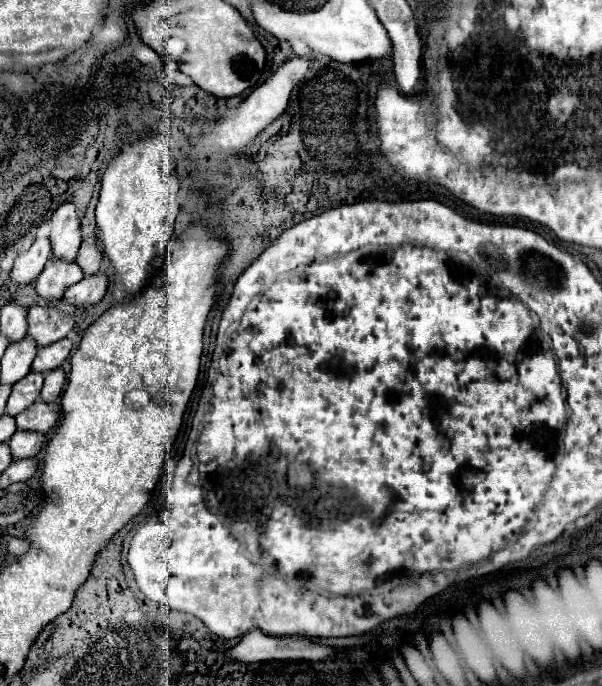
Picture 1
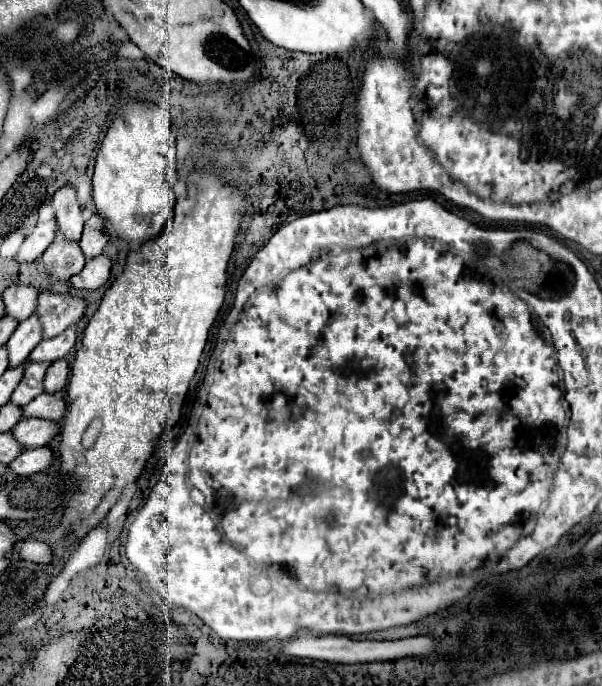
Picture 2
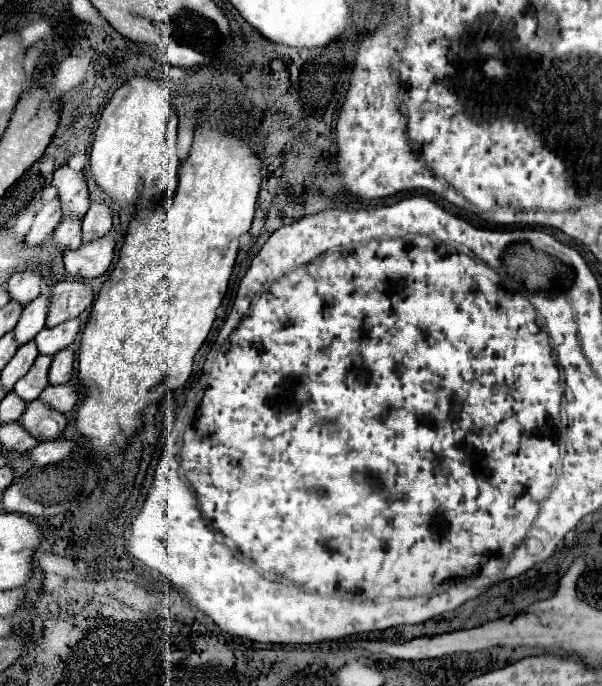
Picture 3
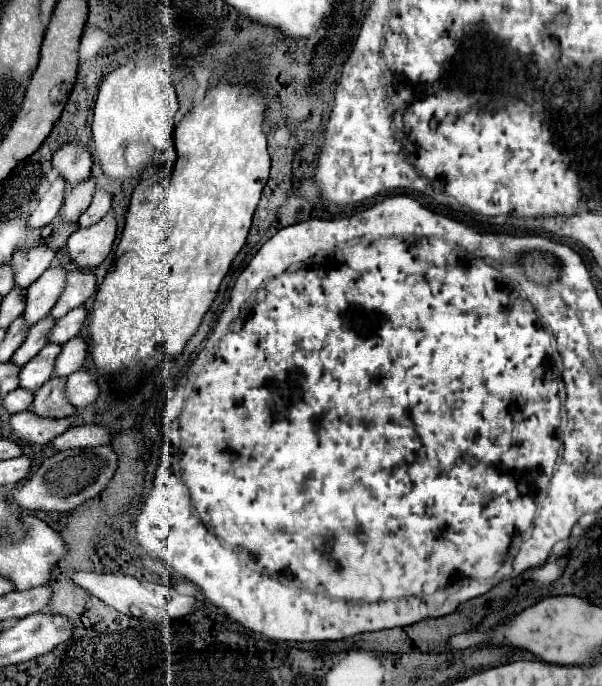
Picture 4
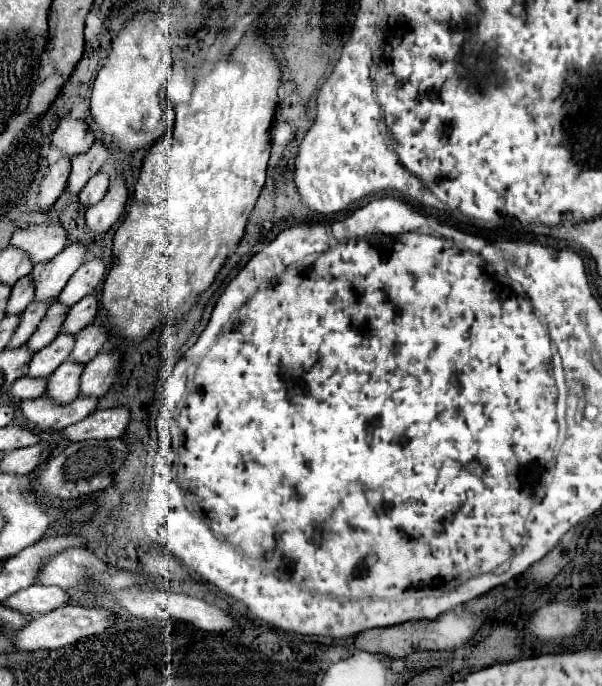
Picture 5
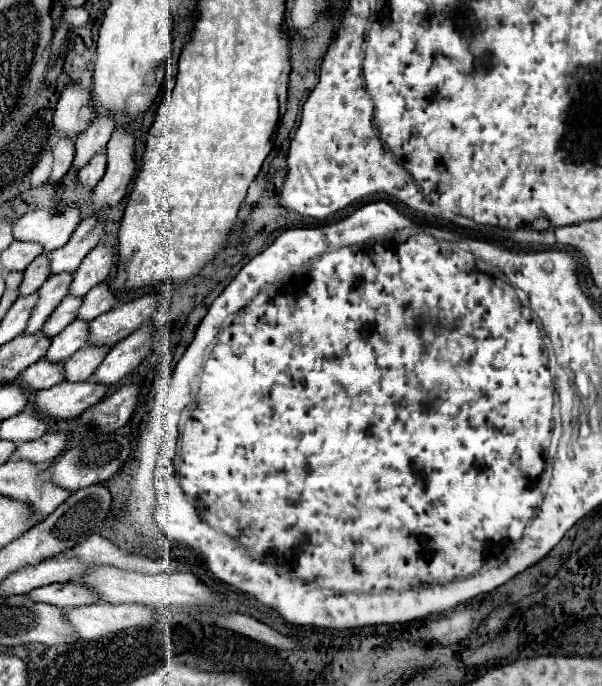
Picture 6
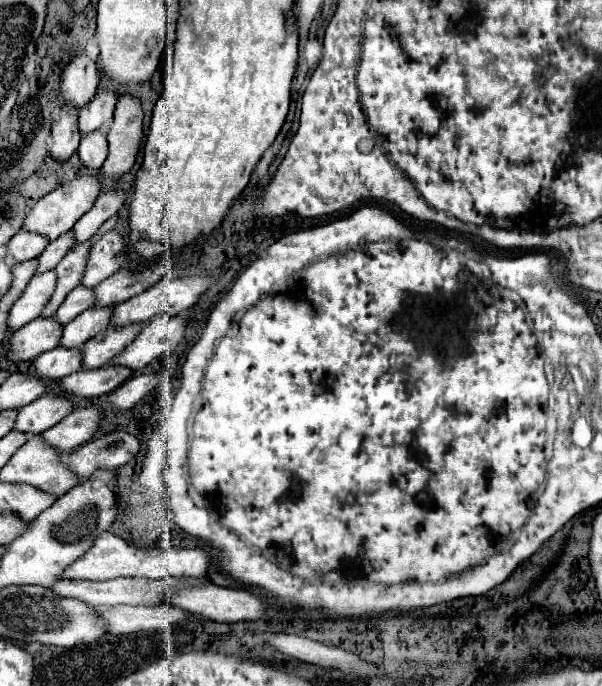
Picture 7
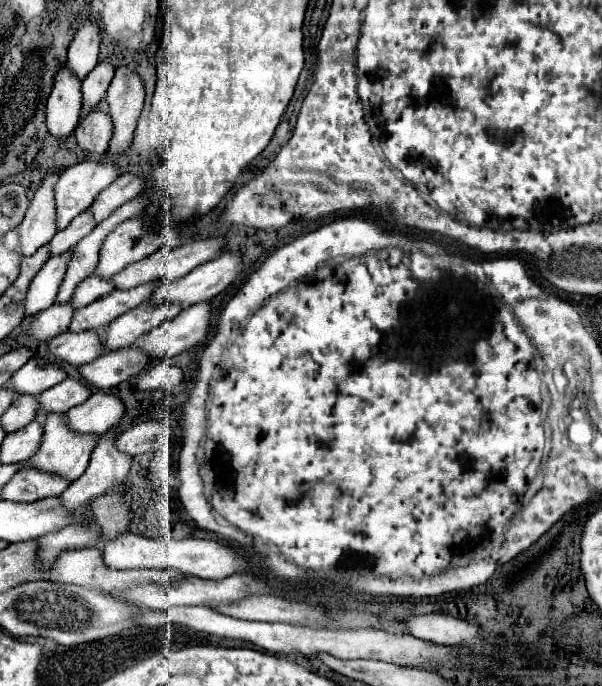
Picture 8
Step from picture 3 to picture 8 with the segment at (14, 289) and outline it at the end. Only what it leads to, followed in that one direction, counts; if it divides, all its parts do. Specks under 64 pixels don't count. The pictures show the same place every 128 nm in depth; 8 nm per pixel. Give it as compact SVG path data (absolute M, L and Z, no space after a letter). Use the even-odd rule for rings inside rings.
M82 162L66 168L54 186L58 230L64 230L78 214L88 210L94 198L112 184L116 176L118 170L110 162Z

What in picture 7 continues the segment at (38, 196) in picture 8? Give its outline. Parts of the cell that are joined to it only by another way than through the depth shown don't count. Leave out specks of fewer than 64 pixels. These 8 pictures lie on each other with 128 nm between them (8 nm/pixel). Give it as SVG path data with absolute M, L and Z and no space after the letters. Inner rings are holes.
M18 232L8 242L8 254L12 256L12 262L20 264L32 258L38 258L46 246L48 246L48 240L44 236L30 234L30 232Z

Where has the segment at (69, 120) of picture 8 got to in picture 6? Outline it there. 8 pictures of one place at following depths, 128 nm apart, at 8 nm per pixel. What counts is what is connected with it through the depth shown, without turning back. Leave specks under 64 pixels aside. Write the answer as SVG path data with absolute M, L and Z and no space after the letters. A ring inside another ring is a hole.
M60 138L58 146L52 150L54 156L54 166L52 166L52 174L50 174L50 184L58 184L68 170L72 168L72 160L74 160L74 140L68 138Z

